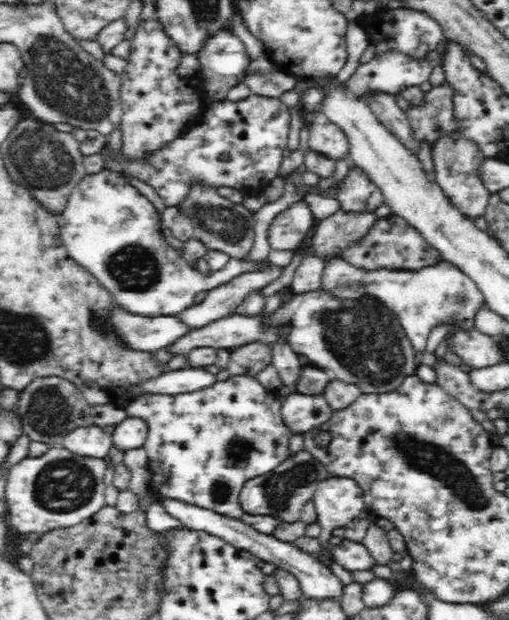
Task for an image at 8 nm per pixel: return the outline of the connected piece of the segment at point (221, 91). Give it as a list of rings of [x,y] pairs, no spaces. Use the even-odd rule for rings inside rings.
[[[231,30],[221,32],[199,54],[205,94],[214,101],[227,99],[231,88],[242,82],[252,58],[245,44]]]

